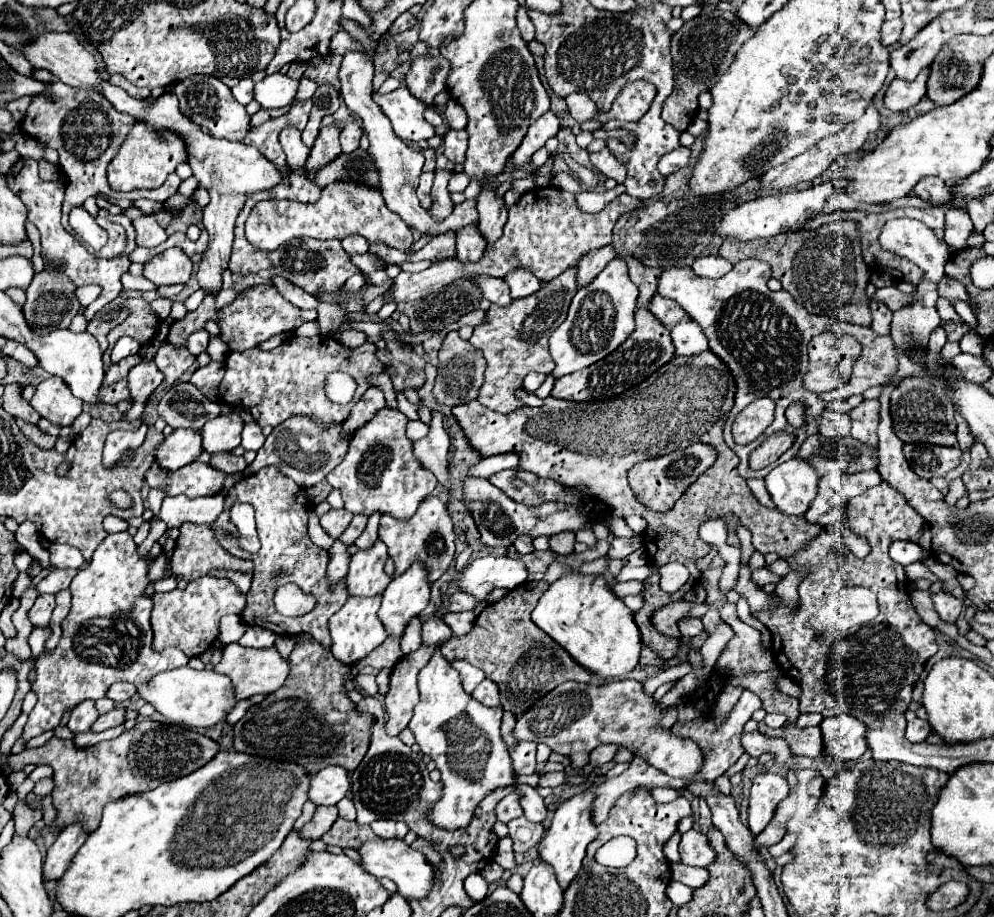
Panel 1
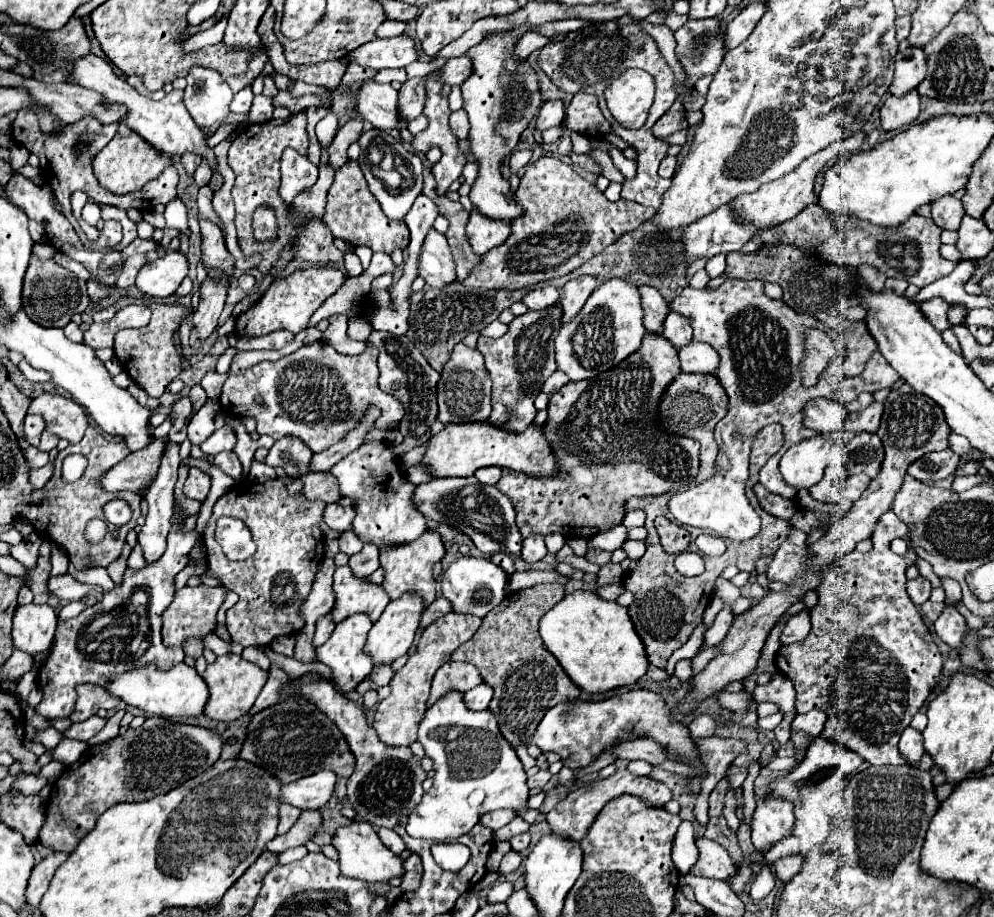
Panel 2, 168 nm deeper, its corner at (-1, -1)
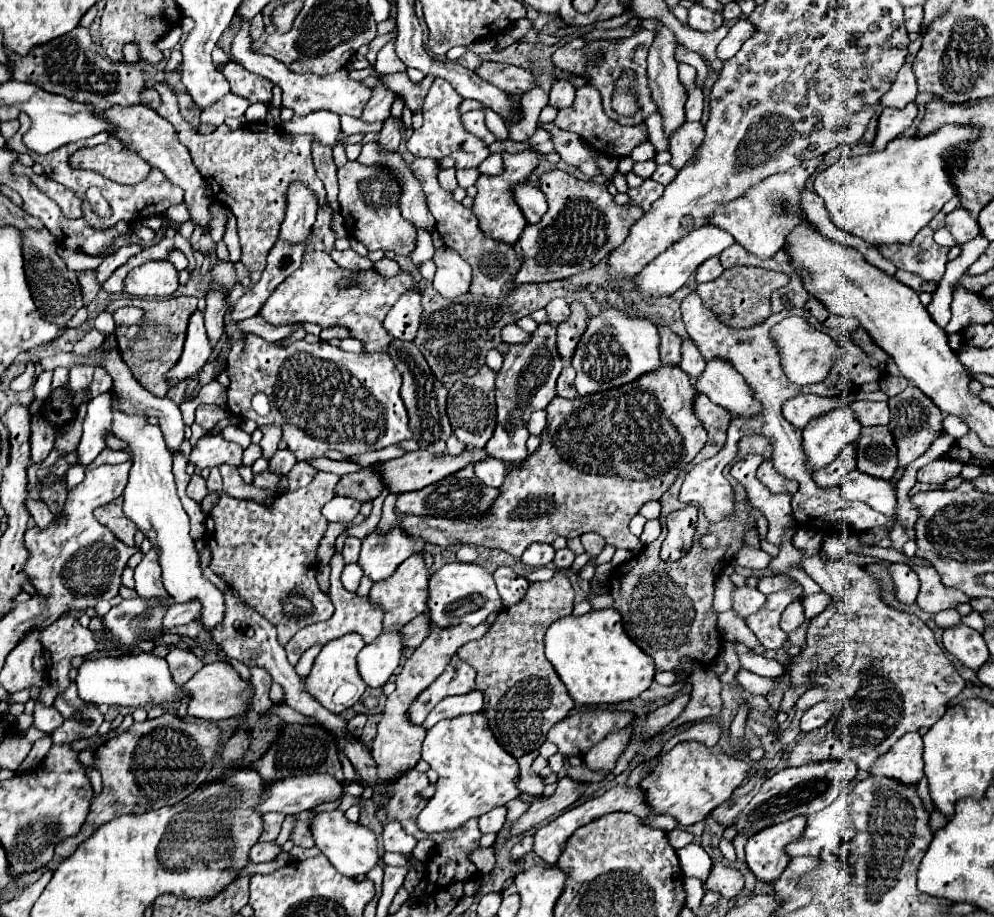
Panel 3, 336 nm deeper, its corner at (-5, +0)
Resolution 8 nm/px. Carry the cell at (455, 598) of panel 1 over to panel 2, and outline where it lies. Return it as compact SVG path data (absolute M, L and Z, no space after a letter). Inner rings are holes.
M436 598L436 600L428 606L428 610L424 610L422 620L420 620L420 626L426 628L426 626L430 626L434 620L438 620L440 616L444 616L444 614L448 614L448 612L452 612L450 600L446 600L446 598Z

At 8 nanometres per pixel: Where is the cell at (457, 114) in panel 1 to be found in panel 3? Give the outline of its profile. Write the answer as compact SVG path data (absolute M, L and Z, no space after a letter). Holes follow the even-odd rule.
M482 109L464 113L464 115L462 115L462 121L464 121L464 127L466 127L472 135L480 137L484 143L492 145L492 143L496 141L496 137L488 131L488 127L486 127L486 123L484 123L484 111L482 111Z

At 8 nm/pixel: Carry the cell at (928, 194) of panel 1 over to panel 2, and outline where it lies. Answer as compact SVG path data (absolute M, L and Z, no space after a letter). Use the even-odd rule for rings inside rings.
M946 194L942 198L936 198L932 204L932 220L944 228L944 230L958 230L960 226L960 218L964 214L962 202L958 198L954 198L952 194Z

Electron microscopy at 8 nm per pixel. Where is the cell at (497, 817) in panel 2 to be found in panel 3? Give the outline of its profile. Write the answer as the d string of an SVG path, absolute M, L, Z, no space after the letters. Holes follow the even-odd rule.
M496 807L488 813L484 813L484 817L480 817L480 831L482 833L496 833L502 829L506 821L506 809L504 807Z

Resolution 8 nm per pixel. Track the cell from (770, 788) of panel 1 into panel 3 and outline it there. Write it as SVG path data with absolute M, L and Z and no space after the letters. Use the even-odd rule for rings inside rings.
M796 817L792 821L774 825L774 829L764 829L764 831L756 833L756 837L748 839L748 843L744 847L746 849L746 865L756 875L756 879L760 879L762 883L776 883L778 881L782 871L790 863L790 857L784 851L784 847L798 841L804 835L804 829L806 829L806 817Z

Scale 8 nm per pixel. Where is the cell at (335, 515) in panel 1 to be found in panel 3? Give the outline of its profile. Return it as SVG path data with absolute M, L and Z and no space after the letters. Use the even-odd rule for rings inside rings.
M336 495L332 501L328 501L328 503L322 507L322 515L324 515L328 521L344 523L344 521L352 521L352 519L358 515L360 507L362 507L362 505L360 505L356 499Z

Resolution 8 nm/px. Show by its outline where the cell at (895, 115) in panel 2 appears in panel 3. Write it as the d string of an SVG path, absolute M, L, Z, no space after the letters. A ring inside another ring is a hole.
M914 103L904 109L884 109L872 141L872 149L880 153L866 153L858 157L842 155L814 179L814 193L824 199L824 207L834 225L874 247L894 243L908 245L916 233L934 219L946 201L956 195L948 181L948 169L942 155L952 145L972 141L972 137L976 137L976 129L956 125L946 125L922 139L900 137L912 125L916 113L918 109Z

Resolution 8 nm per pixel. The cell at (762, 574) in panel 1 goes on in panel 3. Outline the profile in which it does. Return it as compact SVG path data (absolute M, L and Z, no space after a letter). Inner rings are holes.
M814 593L814 595L808 595L808 597L802 601L806 619L810 621L814 615L818 615L820 611L824 611L824 609L828 607L830 601L832 601L832 599L830 599L826 593Z

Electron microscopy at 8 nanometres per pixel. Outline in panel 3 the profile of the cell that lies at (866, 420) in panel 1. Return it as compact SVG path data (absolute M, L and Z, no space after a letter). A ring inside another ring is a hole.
M856 401L856 403L852 403L852 407L854 407L854 411L864 427L888 425L888 421L890 421L890 409L888 409L886 401L882 401L882 403Z

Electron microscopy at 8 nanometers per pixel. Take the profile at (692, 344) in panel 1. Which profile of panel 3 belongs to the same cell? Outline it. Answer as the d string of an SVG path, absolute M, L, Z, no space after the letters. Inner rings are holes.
M724 361L708 363L696 387L712 403L728 409L732 415L754 417L762 413L762 403L754 397L754 391L748 389L744 377L740 377L732 365L724 365Z

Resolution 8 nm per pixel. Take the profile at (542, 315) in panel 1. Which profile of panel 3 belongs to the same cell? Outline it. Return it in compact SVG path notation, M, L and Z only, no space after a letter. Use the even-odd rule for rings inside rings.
M540 323L532 335L532 341L524 345L502 343L498 351L504 355L502 371L496 377L496 405L498 405L498 425L484 447L488 457L520 467L526 457L526 439L528 439L528 419L534 411L546 409L546 405L556 397L556 379L564 367L560 355L556 353L556 329L550 323Z

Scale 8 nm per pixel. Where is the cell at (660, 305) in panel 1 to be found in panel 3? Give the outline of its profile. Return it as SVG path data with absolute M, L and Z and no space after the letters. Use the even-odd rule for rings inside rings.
M692 339L682 341L682 349L684 349L684 357L682 357L680 369L684 369L684 373L688 373L692 381L696 381L704 373L706 361L700 357L700 351L696 349L696 345L694 345Z

